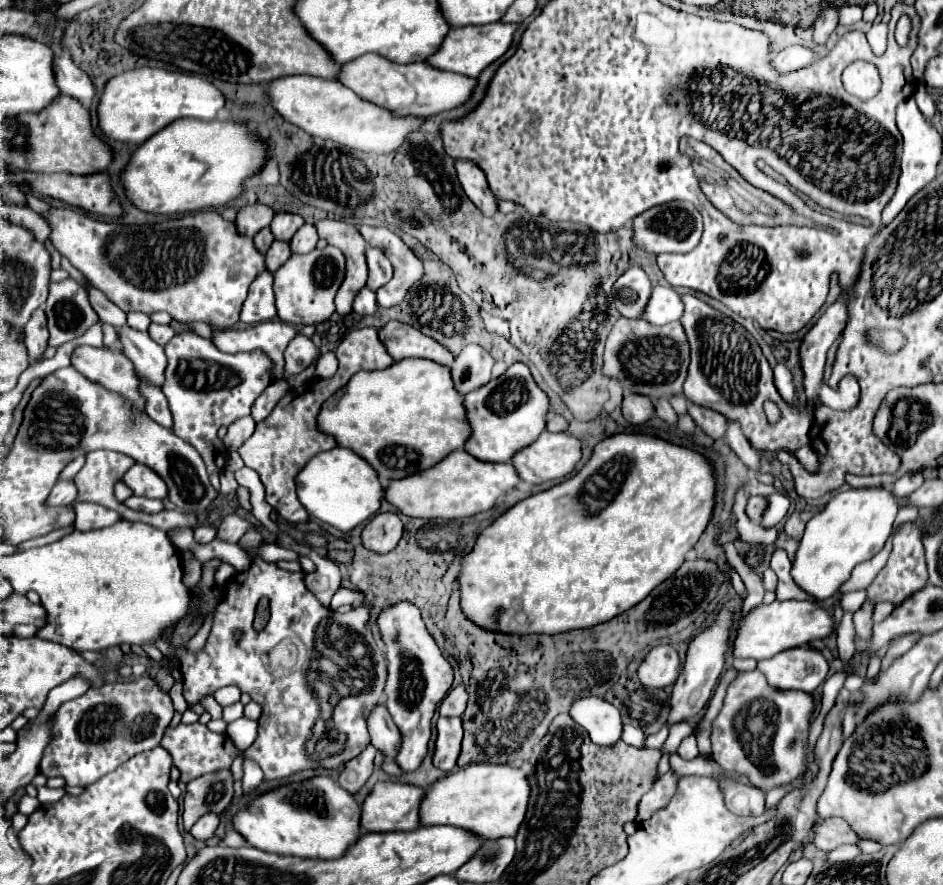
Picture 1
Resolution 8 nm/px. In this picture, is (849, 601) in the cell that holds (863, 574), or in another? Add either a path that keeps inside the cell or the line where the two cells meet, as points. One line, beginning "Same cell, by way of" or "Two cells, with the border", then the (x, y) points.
Two cells, with the border (841, 594), (866, 589)

